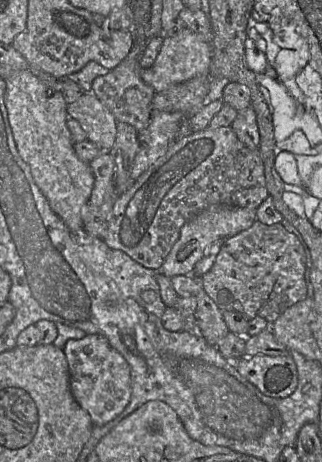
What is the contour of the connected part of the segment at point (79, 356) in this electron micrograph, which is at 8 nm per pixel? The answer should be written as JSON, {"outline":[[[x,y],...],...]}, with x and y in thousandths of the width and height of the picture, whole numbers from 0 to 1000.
{"outline":[[[270,723],[264,729],[252,734],[217,734],[205,740],[199,747],[199,764],[208,777],[211,794],[214,794],[214,810],[217,810],[217,844],[220,851],[236,866],[236,870],[264,887],[273,892],[273,896],[283,903],[286,916],[292,922],[317,922],[335,916],[339,911],[360,905],[379,890],[391,883],[391,879],[404,870],[407,861],[407,803],[404,792],[398,784],[388,779],[388,775],[354,753],[348,753],[323,727],[304,725],[304,723]]]}

